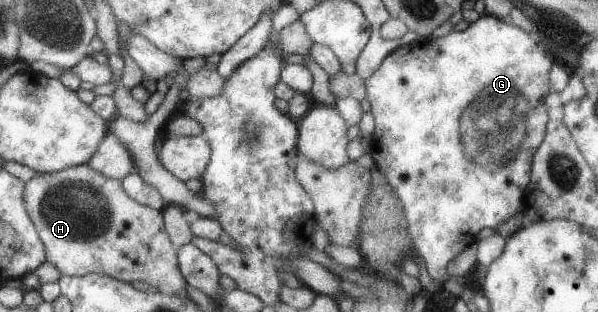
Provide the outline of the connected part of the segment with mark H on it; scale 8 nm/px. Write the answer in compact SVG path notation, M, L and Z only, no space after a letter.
M81 164L48 174L36 173L24 183L22 198L27 215L44 245L46 261L52 263L61 276L105 274L127 283L145 281L152 290L167 295L187 296L186 281L176 260L177 249L165 231L161 211L131 199L121 187L120 180L105 177L87 164Z

